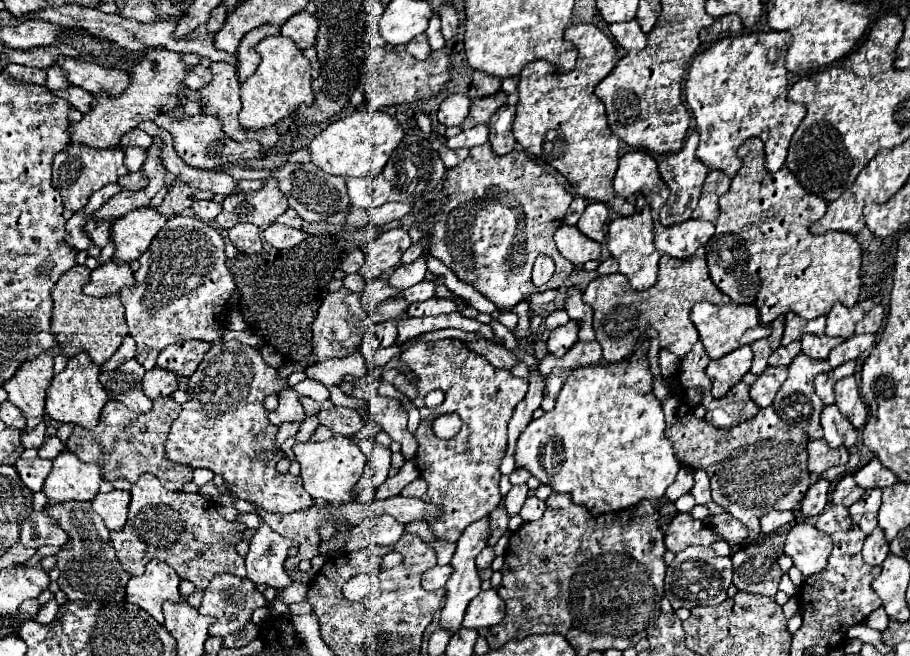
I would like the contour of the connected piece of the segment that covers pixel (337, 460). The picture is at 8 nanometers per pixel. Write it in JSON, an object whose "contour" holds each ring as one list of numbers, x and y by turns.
{"contour":[[330,438,326,442,302,442,294,446,296,460,300,462,300,478,306,492,314,500,322,500,328,504,346,504,356,500,358,492,354,492,360,476,364,474,364,454,352,438]]}

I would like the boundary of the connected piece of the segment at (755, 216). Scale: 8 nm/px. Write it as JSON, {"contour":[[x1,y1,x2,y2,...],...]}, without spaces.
{"contour":[[786,166,776,174,768,174,766,168,740,168,732,178,730,190,720,198,716,234,704,246,712,282,726,292,734,304,754,304,760,322,766,326,788,312,794,312,804,320,826,316,834,302,852,308,860,294,862,250,856,238,846,232,828,232,824,236,810,234,810,224,824,214,826,202,808,194]]}

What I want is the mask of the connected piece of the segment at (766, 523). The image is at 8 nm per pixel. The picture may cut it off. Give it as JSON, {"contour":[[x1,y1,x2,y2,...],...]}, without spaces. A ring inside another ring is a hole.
{"contour":[[772,510,768,514,762,516,760,520,760,528,762,528,762,534,770,534,774,530,778,530,780,526,784,526,786,522,794,520,794,512,778,512,778,510]]}

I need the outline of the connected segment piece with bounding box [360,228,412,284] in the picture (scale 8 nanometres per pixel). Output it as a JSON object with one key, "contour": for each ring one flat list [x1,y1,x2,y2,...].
{"contour":[[392,228,382,232,368,248,364,248,366,262,360,270,360,276,368,284,368,280,380,278,386,270,394,268,400,262,400,256,410,248,412,240,404,228]]}

